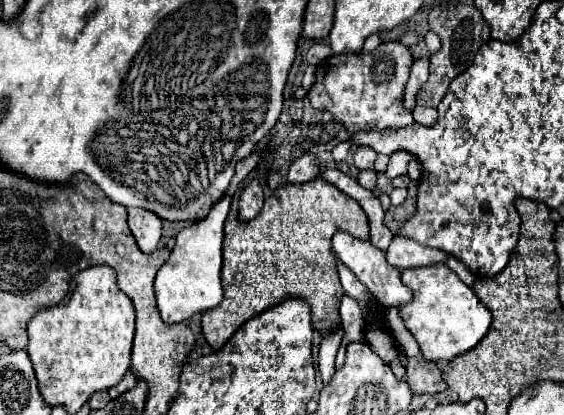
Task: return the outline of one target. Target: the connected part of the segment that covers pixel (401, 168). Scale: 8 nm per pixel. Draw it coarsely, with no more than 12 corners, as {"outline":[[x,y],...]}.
{"outline":[[391,155],[385,175],[389,179],[407,173],[409,155]]}

